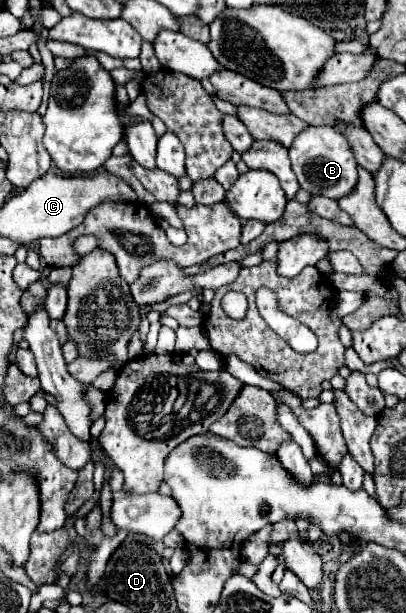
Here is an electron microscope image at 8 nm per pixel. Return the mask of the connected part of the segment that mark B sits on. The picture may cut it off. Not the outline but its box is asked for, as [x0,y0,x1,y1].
[288,126,356,198]

